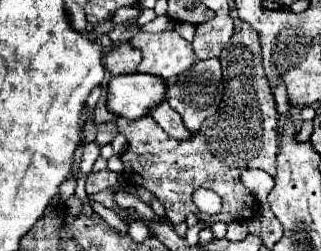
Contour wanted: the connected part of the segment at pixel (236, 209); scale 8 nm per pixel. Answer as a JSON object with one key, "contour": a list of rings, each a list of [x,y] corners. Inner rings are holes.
{"contour":[[[237,16],[235,34],[229,46],[221,52],[221,66],[225,80],[221,106],[191,138],[171,138],[151,116],[143,116],[139,120],[117,118],[117,128],[127,138],[127,150],[121,154],[121,162],[125,166],[123,176],[127,174],[127,182],[137,186],[143,184],[143,188],[155,194],[173,226],[185,222],[189,212],[197,214],[201,220],[209,218],[209,222],[227,224],[257,216],[259,204],[255,196],[251,196],[251,192],[243,186],[239,176],[249,168],[261,168],[265,172],[277,170],[277,110],[269,80],[261,64],[259,36]],[[197,188],[210,188],[219,194],[223,206],[217,216],[203,214],[193,204],[193,192]]]}

